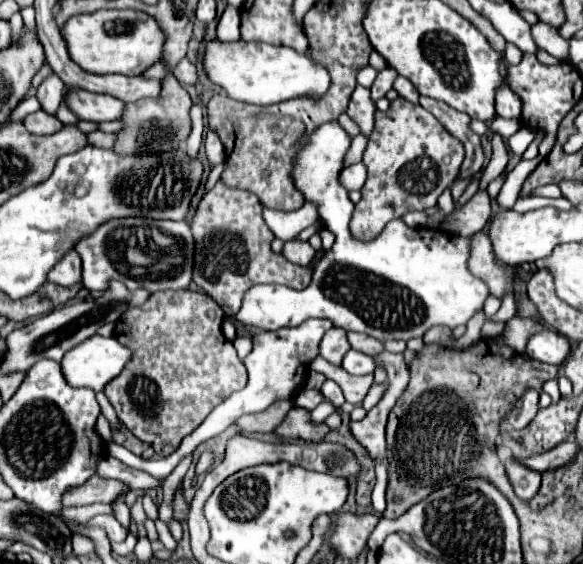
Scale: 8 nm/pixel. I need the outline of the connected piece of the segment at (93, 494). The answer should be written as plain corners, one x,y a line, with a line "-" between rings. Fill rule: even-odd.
92,476
84,486
64,494
64,506
86,506
94,502
112,504
114,500
118,500
128,492
130,486
120,480
106,480
100,476

